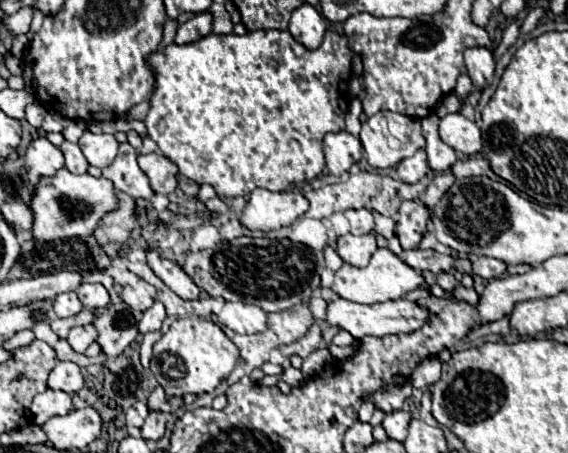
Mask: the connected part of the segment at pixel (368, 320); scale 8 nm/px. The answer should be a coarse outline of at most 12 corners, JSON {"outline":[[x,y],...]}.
{"outline":[[338,298],[330,326],[364,336],[412,334],[430,318],[406,298],[372,306]]}

